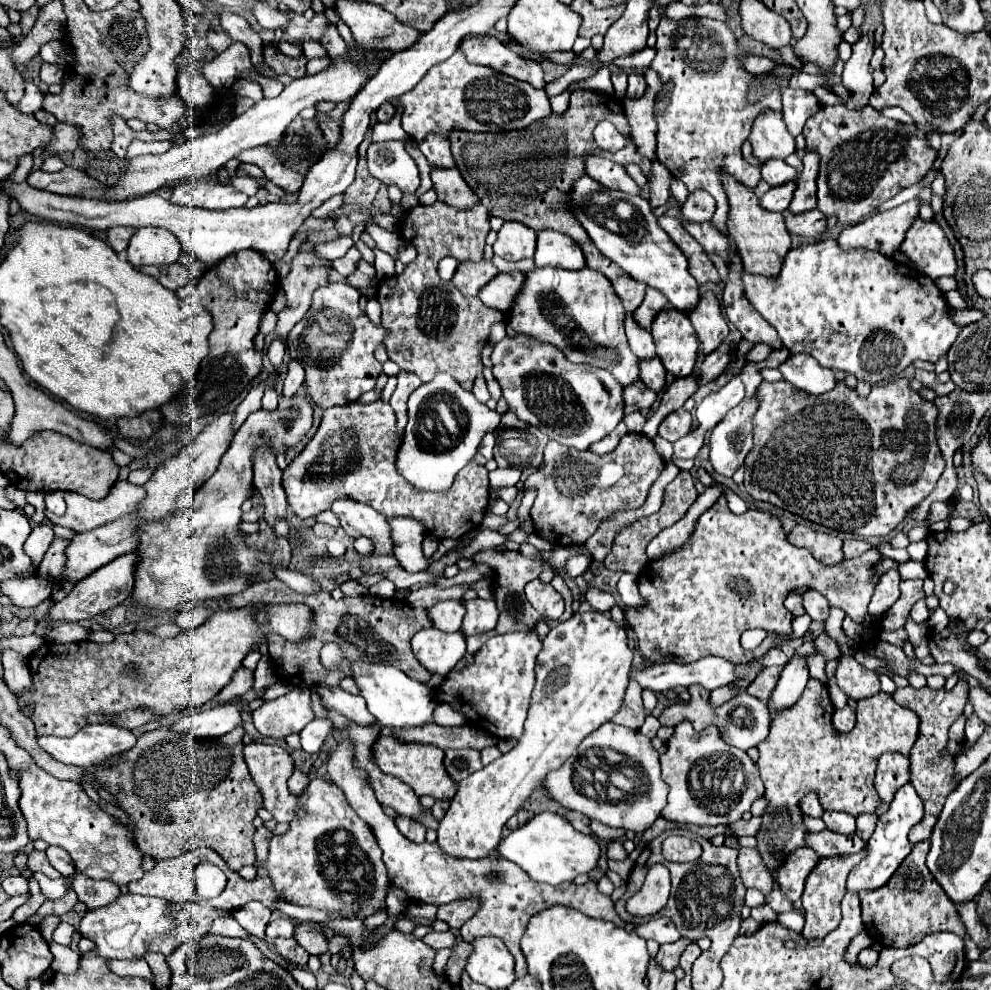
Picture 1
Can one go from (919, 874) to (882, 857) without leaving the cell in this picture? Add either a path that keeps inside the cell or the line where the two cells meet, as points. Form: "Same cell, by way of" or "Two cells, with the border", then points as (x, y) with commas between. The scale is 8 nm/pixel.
Two cells, with the border (858, 892), (882, 888), (883, 885), (887, 884), (887, 881), (891, 880), (895, 871), (899, 869), (904, 861)

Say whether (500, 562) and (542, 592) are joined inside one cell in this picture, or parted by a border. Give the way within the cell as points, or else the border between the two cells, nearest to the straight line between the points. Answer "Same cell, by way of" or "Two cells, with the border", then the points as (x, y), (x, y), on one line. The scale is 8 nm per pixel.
Two cells, with the border (538, 577), (525, 585), (524, 592), (527, 601), (536, 609), (536, 612), (540, 613), (541, 617)

